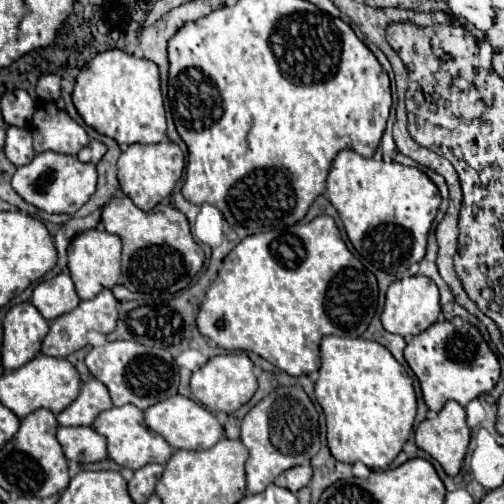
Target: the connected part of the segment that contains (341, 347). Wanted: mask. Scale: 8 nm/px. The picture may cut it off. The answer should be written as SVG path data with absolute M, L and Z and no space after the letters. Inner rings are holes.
M323 337L315 398L325 414L327 446L333 458L345 464L363 462L371 470L387 468L403 450L417 412L413 380L407 370L385 346L361 337Z

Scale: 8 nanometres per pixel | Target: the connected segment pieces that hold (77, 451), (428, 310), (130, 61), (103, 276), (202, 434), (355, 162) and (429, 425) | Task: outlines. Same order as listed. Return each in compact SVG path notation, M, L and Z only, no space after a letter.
M59 426L57 440L67 460L77 460L85 464L107 458L107 440L101 434L97 434L91 426L79 426L79 428Z
M409 276L409 278L397 280L389 286L385 308L381 314L381 322L387 332L407 338L407 336L415 336L415 334L427 330L437 320L439 312L441 312L439 290L437 290L435 282L429 280L427 276Z
M123 50L97 54L77 76L73 104L87 126L113 138L119 146L135 142L157 144L165 140L165 108L159 88L159 70L151 60L135 58Z
M105 230L81 232L69 246L69 272L75 282L75 290L81 300L95 298L101 290L113 288L121 276L121 240Z
M181 394L161 400L159 404L153 404L151 408L147 408L145 424L155 434L163 436L173 450L179 450L179 448L181 450L207 450L223 438L223 426L217 422L217 418L205 406L197 404L191 398L185 398Z
M345 148L331 164L327 198L339 212L353 248L377 270L401 274L423 260L427 234L441 198L437 186L419 168L367 160Z
M447 402L441 408L441 412L437 412L437 416L425 418L415 430L417 448L427 452L431 458L435 458L449 476L457 476L459 474L463 458L465 458L465 452L467 452L467 446L469 446L469 440L471 440L471 430L465 424L465 410L457 402Z

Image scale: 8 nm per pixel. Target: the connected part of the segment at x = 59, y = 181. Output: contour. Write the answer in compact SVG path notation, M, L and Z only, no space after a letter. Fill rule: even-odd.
M41 152L33 158L31 164L17 168L13 174L11 186L13 190L29 204L49 212L49 214L73 214L77 212L95 192L97 172L93 164L83 164L75 156L57 154L57 152Z

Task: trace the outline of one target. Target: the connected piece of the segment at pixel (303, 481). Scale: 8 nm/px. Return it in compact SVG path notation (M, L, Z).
M295 466L295 468L289 468L285 472L285 488L289 488L291 492L297 492L299 488L307 486L309 480L311 480L311 466Z

